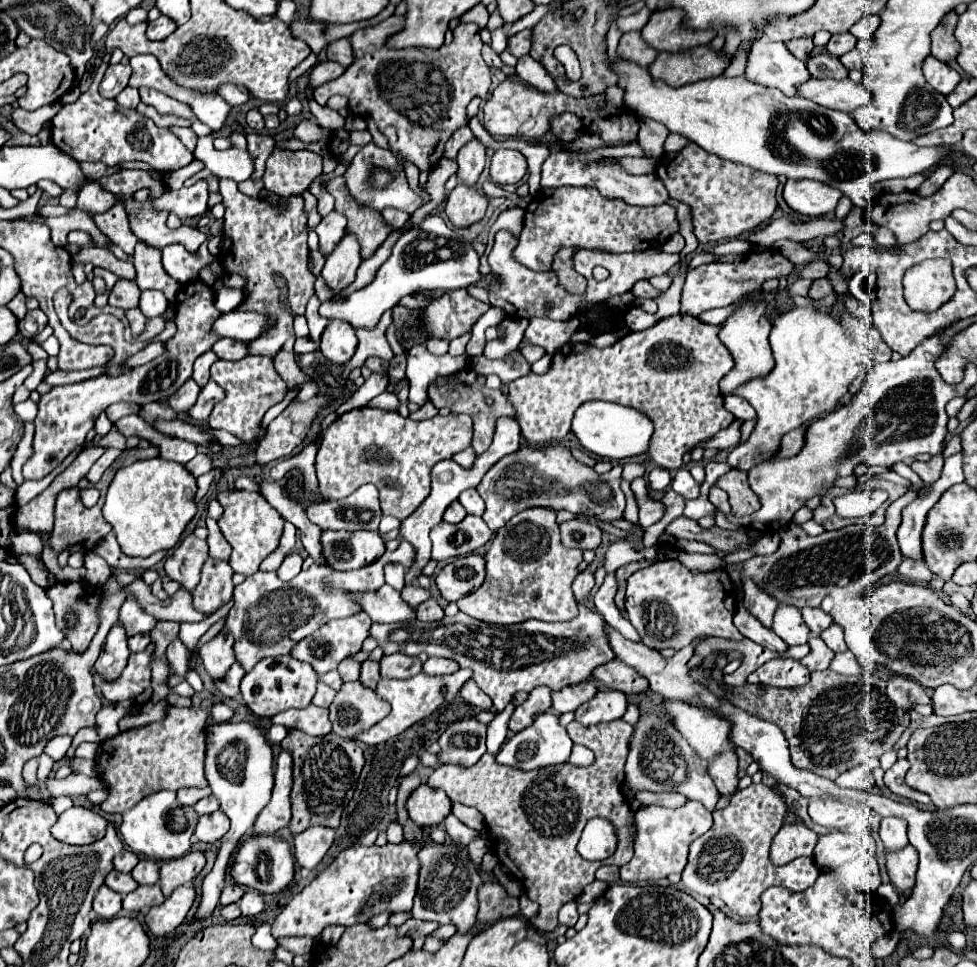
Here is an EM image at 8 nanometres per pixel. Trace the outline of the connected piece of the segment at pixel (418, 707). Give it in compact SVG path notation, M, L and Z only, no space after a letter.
M459 669L459 671L451 673L451 675L439 675L439 677L431 677L431 675L419 673L419 675L415 675L411 679L405 679L405 681L399 681L399 679L381 679L377 683L375 693L383 701L389 701L391 713L381 723L375 723L369 731L361 733L359 739L363 743L367 743L367 745L377 745L377 743L385 743L385 741L393 739L395 735L403 733L413 723L417 723L417 721L425 719L427 715L431 715L441 703L445 703L445 699L453 699L467 679L471 679L471 669Z

